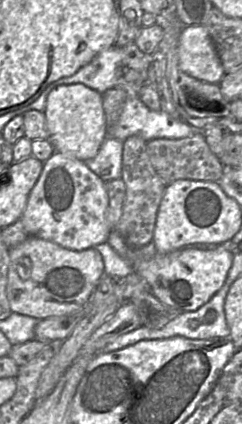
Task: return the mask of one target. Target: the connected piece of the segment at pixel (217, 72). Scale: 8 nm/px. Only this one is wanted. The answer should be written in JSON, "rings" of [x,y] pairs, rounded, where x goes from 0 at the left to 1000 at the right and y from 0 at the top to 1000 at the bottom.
{"rings":[[[798,59],[748,68],[736,137],[748,165],[818,189],[905,198],[934,175],[847,61]]]}

